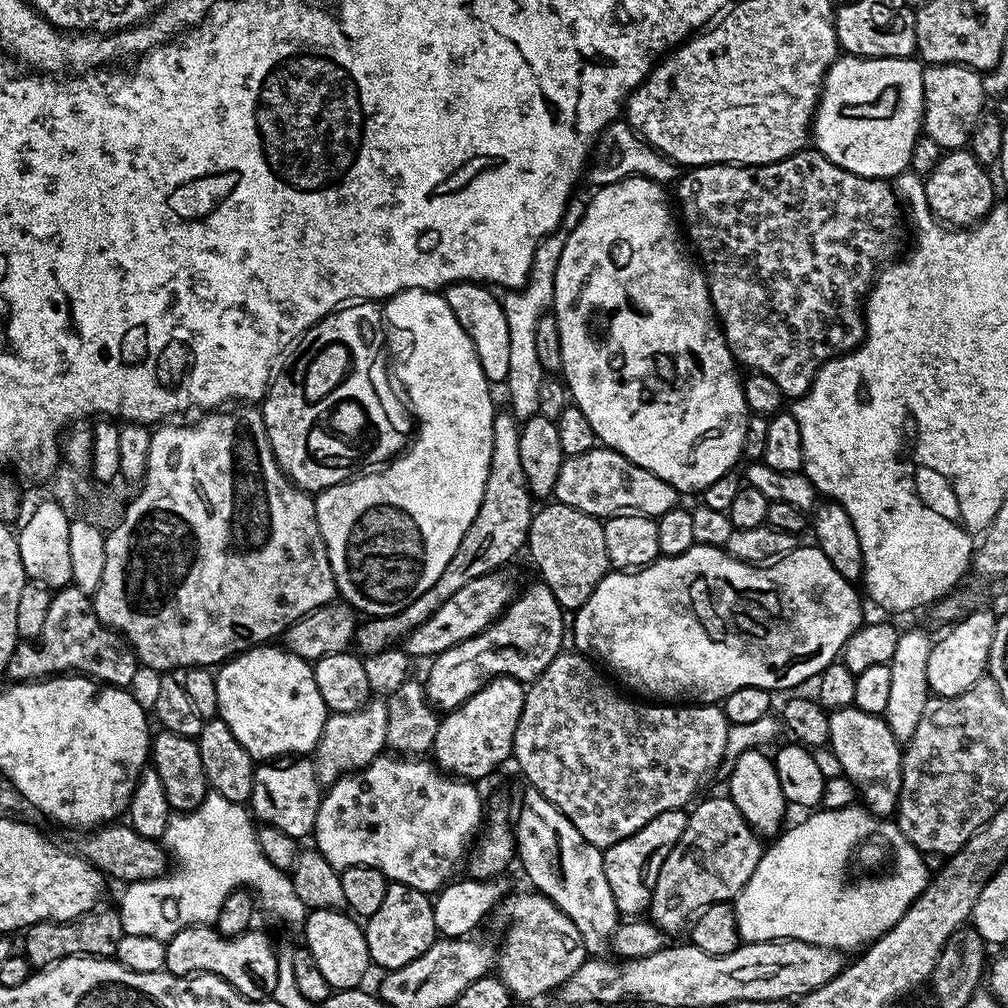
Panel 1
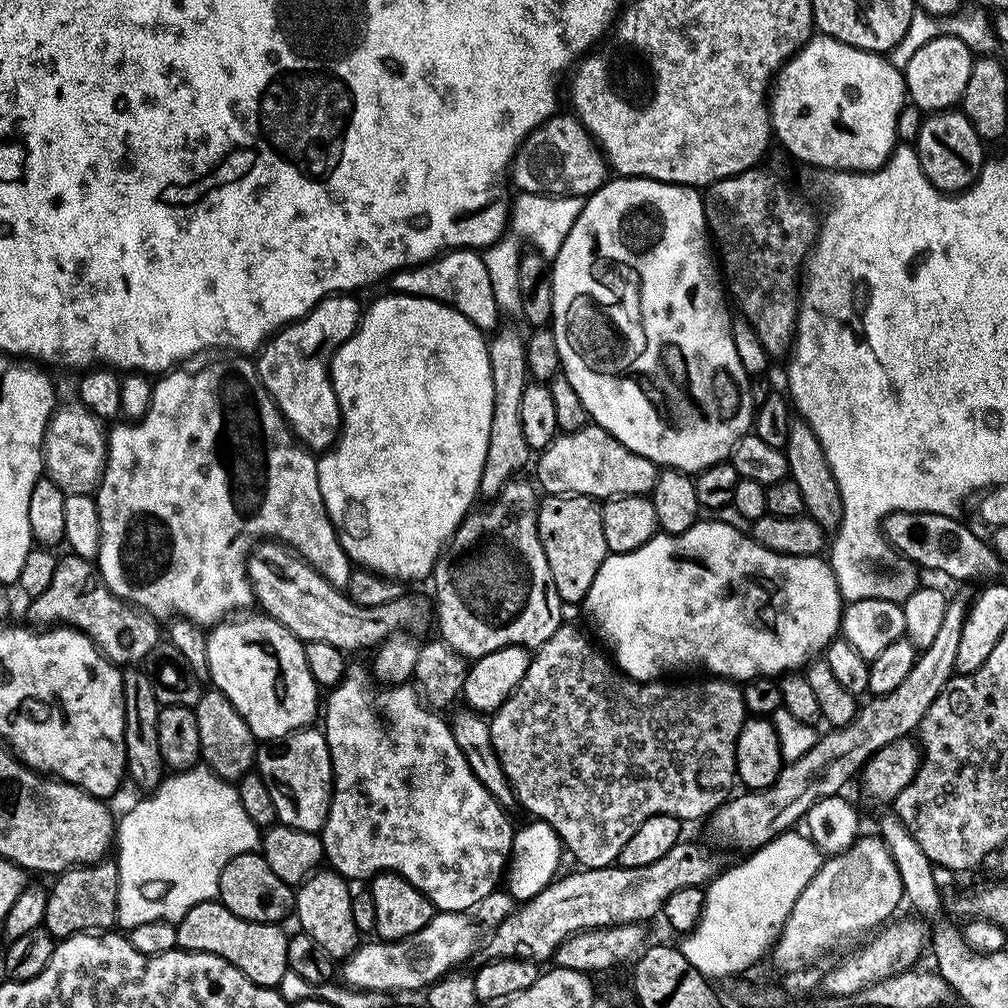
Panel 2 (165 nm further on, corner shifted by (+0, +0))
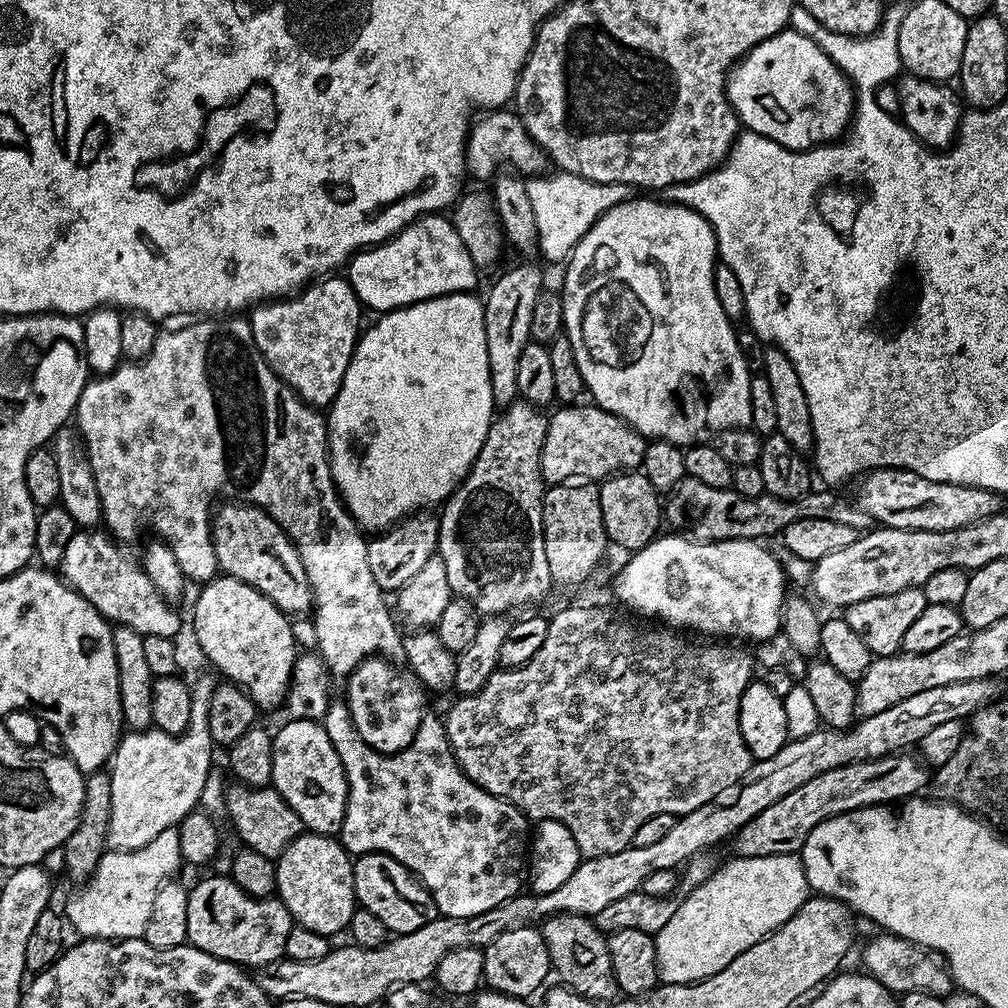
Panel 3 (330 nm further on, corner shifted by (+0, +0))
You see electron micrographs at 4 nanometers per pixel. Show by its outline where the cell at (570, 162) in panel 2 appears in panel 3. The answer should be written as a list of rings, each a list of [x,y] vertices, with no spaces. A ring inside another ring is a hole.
[[[492,110],[481,116],[484,117],[471,125],[468,143],[464,146],[464,166],[471,179],[473,176],[476,180],[491,181],[501,166],[507,166],[524,178],[540,178],[549,171],[548,155],[530,138],[515,111]]]

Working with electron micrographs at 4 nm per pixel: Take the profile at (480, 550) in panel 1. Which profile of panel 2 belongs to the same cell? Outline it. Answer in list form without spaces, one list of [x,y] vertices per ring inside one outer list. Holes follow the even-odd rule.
[[[500,326],[491,333],[488,340],[488,357],[490,358],[490,378],[494,382],[494,414],[490,418],[490,442],[486,450],[486,462],[480,479],[480,492],[495,497],[504,485],[517,475],[519,468],[528,464],[530,449],[526,437],[522,434],[522,390],[530,383],[526,358],[525,337],[520,337],[516,328]]]

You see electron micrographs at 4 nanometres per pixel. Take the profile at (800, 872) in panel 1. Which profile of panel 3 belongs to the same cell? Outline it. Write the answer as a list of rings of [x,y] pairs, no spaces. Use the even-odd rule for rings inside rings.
[[[799,855],[790,856],[740,856],[735,858],[728,865],[717,867],[712,876],[706,882],[702,882],[702,886],[698,886],[693,892],[687,893],[680,900],[678,910],[674,910],[674,918],[670,918],[670,922],[666,922],[666,926],[662,926],[662,930],[655,933],[656,938],[656,970],[659,979],[665,984],[695,984],[697,980],[705,980],[714,974],[718,974],[718,970],[722,970],[722,966],[730,966],[730,962],[734,962],[734,958],[738,958],[738,954],[742,954],[742,950],[750,950],[750,946],[754,946],[754,942],[758,942],[762,938],[766,938],[775,928],[781,928],[789,918],[803,906],[805,900],[809,899],[810,889],[808,887],[808,879],[804,873],[804,861]]]

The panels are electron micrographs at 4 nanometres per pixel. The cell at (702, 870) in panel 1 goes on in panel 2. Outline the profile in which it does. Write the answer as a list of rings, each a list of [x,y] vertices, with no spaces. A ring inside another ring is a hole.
[[[953,595],[934,642],[917,655],[910,674],[906,674],[895,690],[890,690],[890,694],[885,696],[872,696],[869,704],[865,708],[863,705],[848,725],[833,727],[826,734],[824,732],[806,754],[789,759],[769,788],[741,791],[741,796],[733,795],[707,817],[708,836],[717,844],[715,847],[751,854],[766,846],[775,836],[795,829],[799,825],[796,823],[807,817],[810,806],[827,796],[843,793],[843,788],[851,780],[853,783],[865,762],[882,750],[882,746],[911,737],[919,729],[926,710],[930,710],[930,702],[938,698],[942,686],[946,686],[956,672],[958,642],[962,639],[962,626],[968,617],[969,607],[969,597]]]

